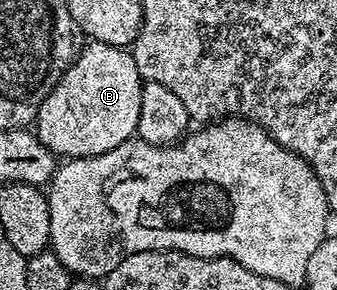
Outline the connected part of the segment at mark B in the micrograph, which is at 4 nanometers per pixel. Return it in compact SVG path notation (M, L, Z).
M89 40L87 44L85 49L83 46L77 52L75 60L60 76L60 82L53 87L36 113L34 122L36 138L60 159L97 157L106 151L114 151L114 147L137 136L136 128L142 111L144 81L138 75L138 67L134 67L131 52L127 48L101 41Z

